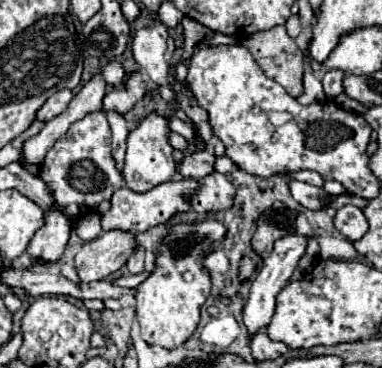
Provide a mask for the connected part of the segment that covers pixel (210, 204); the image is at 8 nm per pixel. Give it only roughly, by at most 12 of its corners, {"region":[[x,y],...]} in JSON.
{"region":[[214,173],[190,205],[196,213],[218,213],[234,203],[234,185]]}

